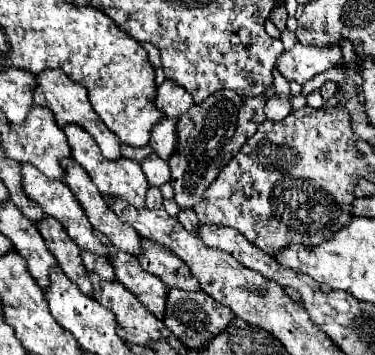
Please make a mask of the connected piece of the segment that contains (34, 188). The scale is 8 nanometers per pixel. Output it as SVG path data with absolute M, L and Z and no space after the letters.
M22 164L22 182L24 182L24 192L26 192L26 196L30 196L30 200L34 200L36 204L42 204L42 210L44 210L48 216L54 216L54 218L64 226L64 230L68 232L68 236L70 236L82 250L88 250L88 252L98 254L98 256L106 256L106 246L104 246L102 240L94 234L94 228L90 228L90 220L86 220L86 212L82 212L82 204L78 204L74 192L70 192L70 188L66 188L64 182L46 178L42 172L38 172L38 170L32 168L30 164Z

